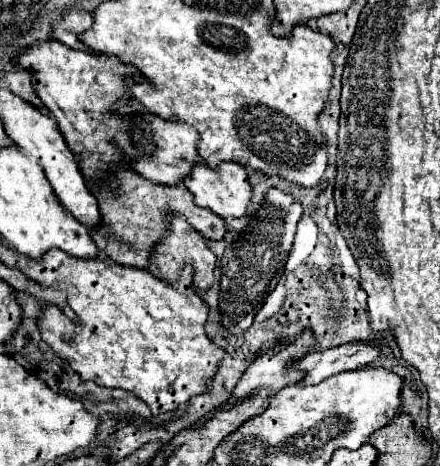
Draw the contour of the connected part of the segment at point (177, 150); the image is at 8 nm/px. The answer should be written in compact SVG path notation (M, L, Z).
M143 105L135 107L135 113L139 113L153 131L153 141L155 141L155 153L151 157L139 157L133 159L133 171L137 171L139 175L143 175L145 179L159 183L159 185L175 185L181 183L185 175L189 175L191 167L201 161L199 153L197 153L197 143L199 143L199 133L183 123L183 121L171 121L171 119L163 119L151 111L147 111Z

